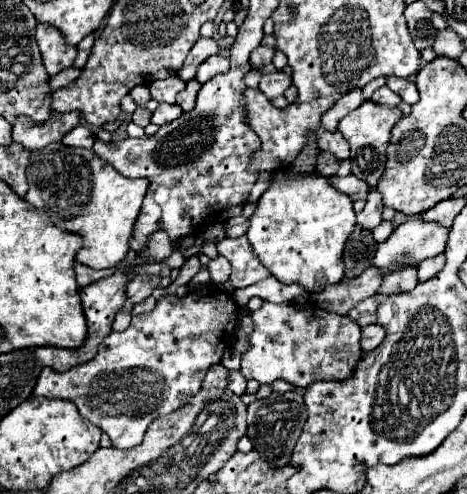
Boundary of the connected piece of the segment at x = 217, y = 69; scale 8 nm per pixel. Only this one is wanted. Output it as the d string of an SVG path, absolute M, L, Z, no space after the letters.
M216 54L216 56L210 56L210 58L206 58L200 66L198 66L198 72L196 72L196 80L198 82L208 82L210 78L214 78L216 74L222 74L222 72L226 72L226 68L228 68L230 64L228 64L228 58L224 58L224 56L220 56L220 54Z

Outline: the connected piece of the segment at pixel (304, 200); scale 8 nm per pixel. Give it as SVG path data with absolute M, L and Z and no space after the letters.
M312 172L300 180L280 180L272 182L270 188L260 196L254 214L248 218L248 240L254 246L254 254L260 258L260 262L270 270L272 276L276 276L284 284L302 284L310 292L324 290L326 284L336 284L344 276L342 268L342 248L348 240L350 232L356 226L356 214L352 208L352 200L338 192L330 176L324 176L320 172Z

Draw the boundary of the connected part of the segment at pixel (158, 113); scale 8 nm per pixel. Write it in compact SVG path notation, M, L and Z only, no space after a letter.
M162 102L162 104L154 110L154 114L152 114L152 124L164 126L164 124L176 120L180 114L182 114L182 108L180 108L178 104L166 104L166 102Z

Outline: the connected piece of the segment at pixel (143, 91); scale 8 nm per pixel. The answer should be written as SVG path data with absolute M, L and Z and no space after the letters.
M138 86L138 88L134 88L132 92L130 92L130 96L132 96L132 100L136 102L136 106L146 106L148 104L148 100L150 100L150 92L148 92L148 88L146 86Z

